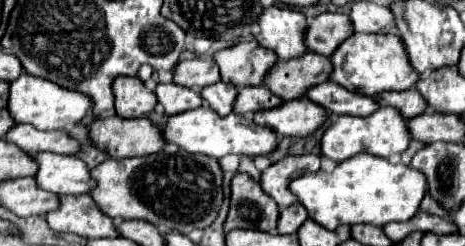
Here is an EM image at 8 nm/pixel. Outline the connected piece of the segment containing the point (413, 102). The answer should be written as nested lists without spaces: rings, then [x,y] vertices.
[[[409,88],[409,90],[403,90],[403,92],[397,92],[397,90],[379,92],[373,98],[379,106],[397,108],[401,112],[401,116],[405,116],[405,118],[413,118],[427,108],[425,100],[421,100],[421,94],[415,88]]]

